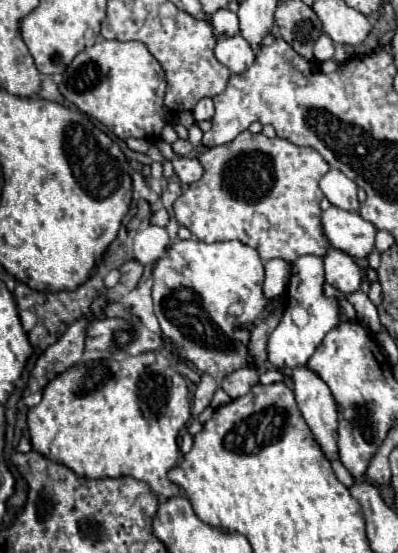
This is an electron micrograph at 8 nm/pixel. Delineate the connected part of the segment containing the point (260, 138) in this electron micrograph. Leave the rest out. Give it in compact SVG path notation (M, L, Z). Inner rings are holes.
M246 130L228 144L208 148L200 156L200 164L204 166L204 176L198 182L190 184L188 192L184 192L174 202L176 220L192 234L196 234L196 238L208 244L222 240L240 240L242 244L254 248L264 262L270 258L294 262L304 254L324 256L328 252L330 242L324 234L320 210L320 200L324 194L318 182L330 170L330 166L314 148L296 146L278 136L266 138L264 134L250 134Z

